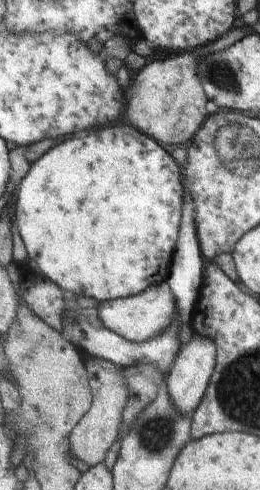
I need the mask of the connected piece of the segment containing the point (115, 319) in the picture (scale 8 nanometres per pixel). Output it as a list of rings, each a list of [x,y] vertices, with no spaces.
[[[167,282],[149,287],[140,295],[98,303],[98,316],[105,328],[136,343],[159,338],[179,316],[177,299]]]

